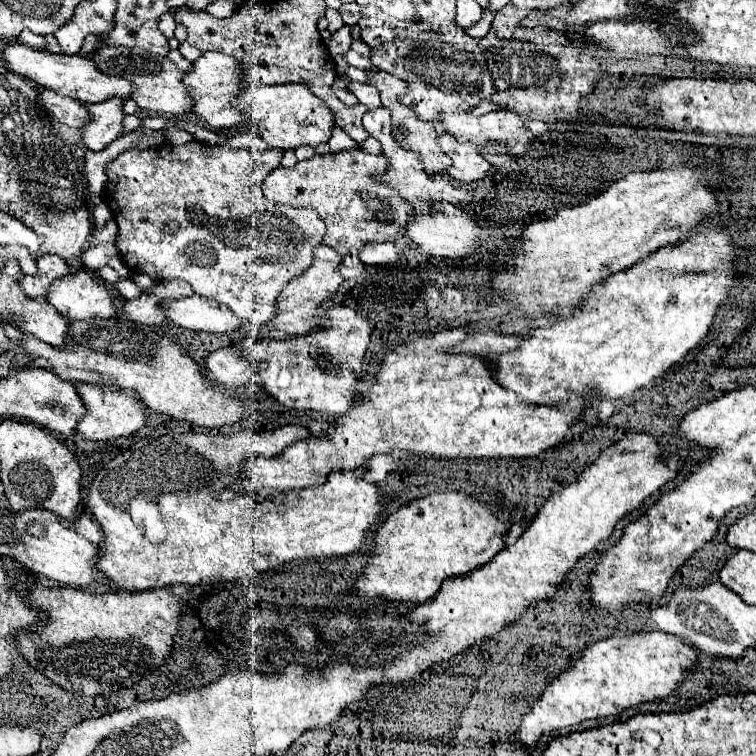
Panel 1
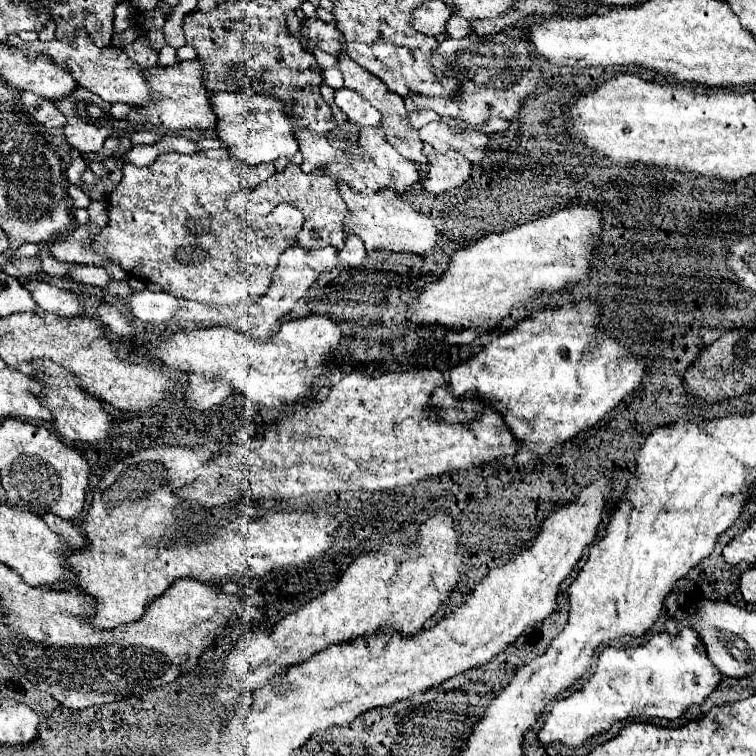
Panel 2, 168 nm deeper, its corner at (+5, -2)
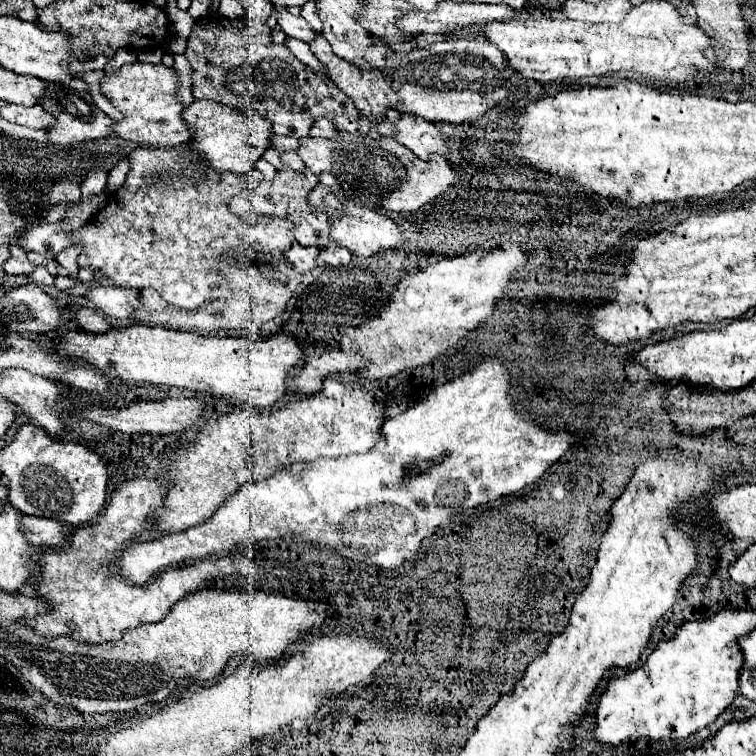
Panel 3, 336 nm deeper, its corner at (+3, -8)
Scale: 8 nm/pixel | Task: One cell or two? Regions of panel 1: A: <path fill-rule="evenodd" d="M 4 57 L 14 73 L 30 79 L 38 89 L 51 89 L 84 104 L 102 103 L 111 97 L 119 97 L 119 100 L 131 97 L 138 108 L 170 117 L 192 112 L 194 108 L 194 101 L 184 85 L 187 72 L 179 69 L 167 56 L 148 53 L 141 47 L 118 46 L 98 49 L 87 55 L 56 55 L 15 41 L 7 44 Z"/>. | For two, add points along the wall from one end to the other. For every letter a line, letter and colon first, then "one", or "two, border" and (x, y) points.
A: two, border (86, 56), (103, 72), (125, 77), (131, 82), (134, 86), (132, 96)

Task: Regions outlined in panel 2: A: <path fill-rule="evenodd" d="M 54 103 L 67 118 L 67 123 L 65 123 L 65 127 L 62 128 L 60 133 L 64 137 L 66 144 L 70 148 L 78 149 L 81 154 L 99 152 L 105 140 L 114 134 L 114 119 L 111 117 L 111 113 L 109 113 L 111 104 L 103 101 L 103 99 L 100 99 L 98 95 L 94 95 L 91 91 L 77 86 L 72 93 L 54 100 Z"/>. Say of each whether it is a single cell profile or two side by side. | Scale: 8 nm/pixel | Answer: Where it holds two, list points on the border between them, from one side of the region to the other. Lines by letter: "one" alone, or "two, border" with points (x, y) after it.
A: one

